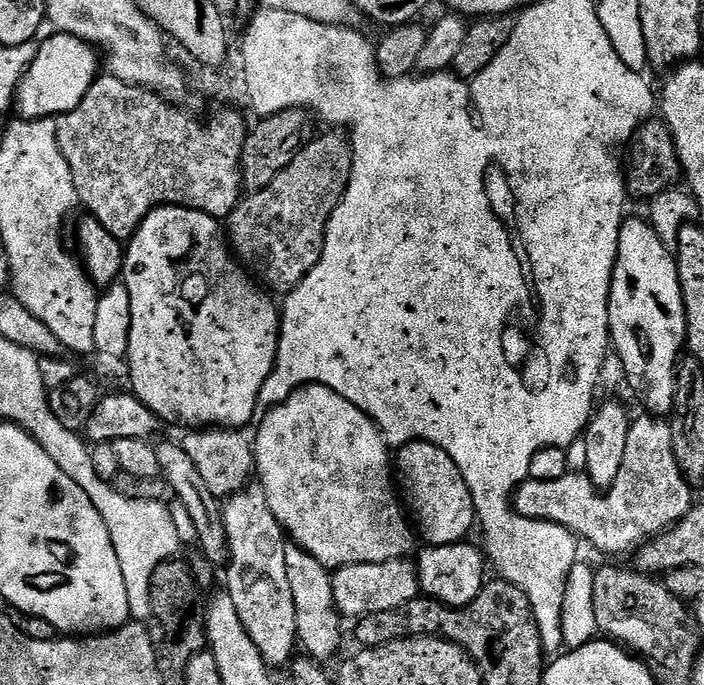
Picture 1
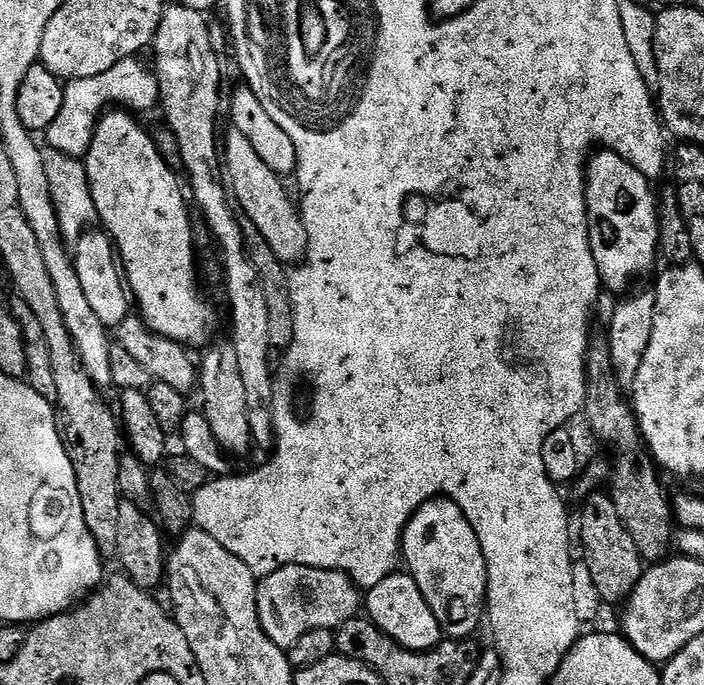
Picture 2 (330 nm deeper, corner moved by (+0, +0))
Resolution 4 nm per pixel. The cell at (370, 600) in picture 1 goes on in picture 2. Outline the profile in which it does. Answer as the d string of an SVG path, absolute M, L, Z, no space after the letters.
M287 564L259 581L256 605L262 630L270 642L287 650L307 631L335 630L346 621L357 619L359 612L356 611L362 608L362 592L344 572Z

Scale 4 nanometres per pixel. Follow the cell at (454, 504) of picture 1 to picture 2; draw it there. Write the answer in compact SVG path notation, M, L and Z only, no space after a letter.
M447 498L425 502L404 528L402 560L440 620L441 633L449 639L469 639L486 612L488 571L466 514Z

